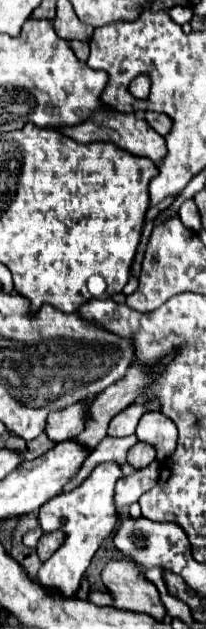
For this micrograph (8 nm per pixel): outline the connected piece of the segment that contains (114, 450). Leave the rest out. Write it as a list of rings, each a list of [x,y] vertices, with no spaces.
[[[132,434],[127,437],[104,437],[98,447],[92,449],[92,453],[88,455],[88,459],[82,463],[80,471],[74,475],[74,479],[70,479],[70,483],[66,483],[66,489],[74,489],[74,485],[80,485],[80,481],[102,461],[114,461],[118,465],[123,465],[127,461],[127,453],[129,449],[138,442],[137,436]]]

